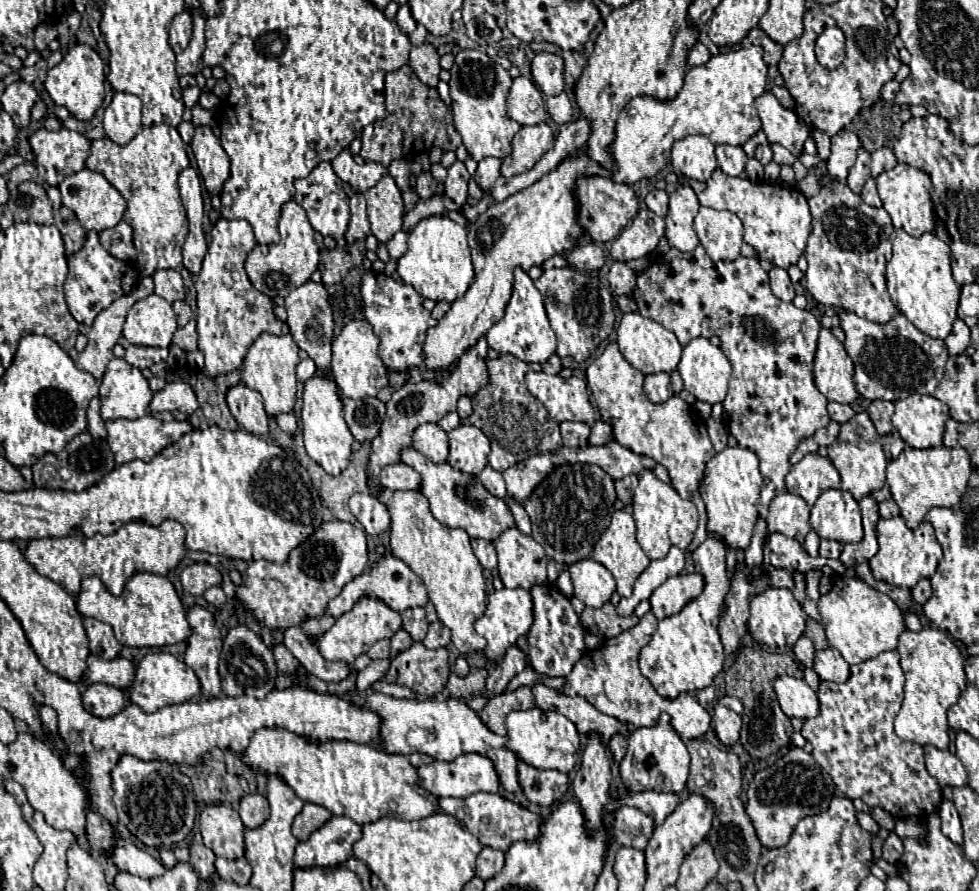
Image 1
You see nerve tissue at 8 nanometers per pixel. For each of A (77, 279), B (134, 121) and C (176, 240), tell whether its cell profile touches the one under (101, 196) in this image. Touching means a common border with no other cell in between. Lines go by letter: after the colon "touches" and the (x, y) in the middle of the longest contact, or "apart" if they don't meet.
A: touches (93, 229)
B: apart
C: touches (112, 187)

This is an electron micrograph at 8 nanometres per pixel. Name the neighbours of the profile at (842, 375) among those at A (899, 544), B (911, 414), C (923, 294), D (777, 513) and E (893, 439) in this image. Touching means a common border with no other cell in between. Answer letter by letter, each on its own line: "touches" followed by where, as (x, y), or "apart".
A: apart
B: apart
C: apart
D: apart
E: apart

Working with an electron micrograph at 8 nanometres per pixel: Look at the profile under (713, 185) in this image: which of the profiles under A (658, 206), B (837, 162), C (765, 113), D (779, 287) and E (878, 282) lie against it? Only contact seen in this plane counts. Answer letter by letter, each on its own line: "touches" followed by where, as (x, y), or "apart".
A: apart
B: apart
C: apart
D: touches (780, 267)
E: touches (811, 226)

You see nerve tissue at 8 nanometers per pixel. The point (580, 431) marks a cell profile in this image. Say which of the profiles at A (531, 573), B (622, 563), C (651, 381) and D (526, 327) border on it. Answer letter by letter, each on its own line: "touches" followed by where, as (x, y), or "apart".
A: apart
B: apart
C: apart
D: apart

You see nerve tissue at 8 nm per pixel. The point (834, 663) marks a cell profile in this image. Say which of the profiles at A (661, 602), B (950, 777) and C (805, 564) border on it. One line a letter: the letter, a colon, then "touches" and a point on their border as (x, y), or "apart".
A: apart
B: apart
C: apart

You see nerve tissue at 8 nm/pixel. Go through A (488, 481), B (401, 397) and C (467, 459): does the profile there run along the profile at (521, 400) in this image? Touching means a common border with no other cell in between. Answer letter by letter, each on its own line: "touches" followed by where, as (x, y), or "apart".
A: touches (494, 469)
B: touches (487, 377)
C: touches (484, 435)

